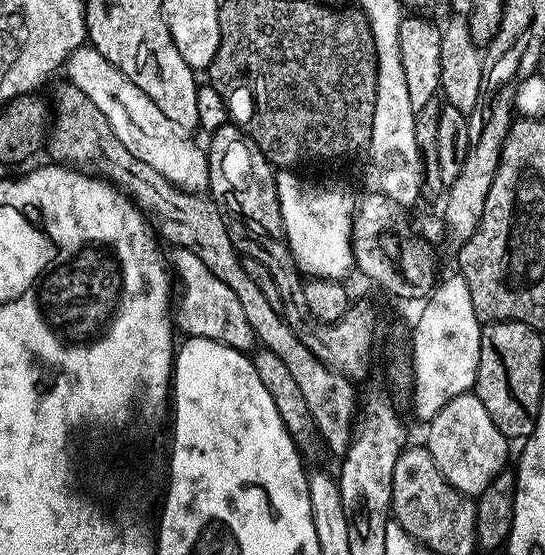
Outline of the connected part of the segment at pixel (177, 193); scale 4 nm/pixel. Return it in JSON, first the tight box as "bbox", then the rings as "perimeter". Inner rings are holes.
{"bbox":[47,83,359,454],"perimeter":[[[62,83],[54,91],[51,113],[52,116],[53,113],[57,116],[57,126],[54,129],[52,126],[47,133],[47,153],[49,149],[53,156],[50,158],[56,164],[68,165],[82,173],[100,175],[113,188],[120,189],[142,213],[152,218],[156,232],[162,238],[165,236],[170,241],[170,246],[199,255],[207,271],[231,287],[232,293],[243,306],[247,323],[251,323],[254,338],[286,365],[295,384],[299,386],[299,391],[307,402],[307,411],[311,411],[316,436],[325,440],[325,445],[331,452],[344,454],[349,439],[353,436],[355,414],[359,409],[359,397],[353,394],[354,382],[342,373],[334,373],[318,357],[311,355],[311,351],[299,343],[299,335],[295,335],[295,331],[286,325],[279,310],[269,306],[263,291],[259,291],[259,286],[251,280],[251,275],[243,271],[241,257],[229,238],[223,215],[212,196],[187,193],[178,185],[172,185],[163,179],[155,167],[147,167],[143,159],[135,159],[135,155],[131,155],[131,151],[127,151],[127,147],[115,139],[115,131],[111,131],[111,123],[103,119],[103,111],[99,111],[99,107],[95,107],[95,103],[91,103],[91,99],[87,99],[87,95],[83,95],[83,91],[74,85]]]}

